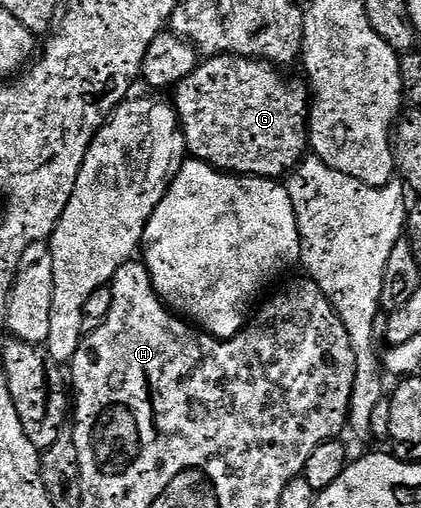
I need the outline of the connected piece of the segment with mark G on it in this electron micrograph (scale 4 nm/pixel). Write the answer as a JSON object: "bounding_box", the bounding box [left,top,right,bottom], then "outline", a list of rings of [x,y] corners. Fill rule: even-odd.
{"bounding_box":[172,55,308,179],"outline":[[[233,55],[206,57],[199,64],[198,68],[192,71],[192,75],[184,78],[172,93],[172,96],[174,96],[172,104],[178,110],[178,120],[182,123],[182,134],[186,140],[187,154],[193,160],[203,161],[206,165],[212,165],[216,169],[221,169],[235,175],[282,179],[291,171],[297,169],[300,162],[308,153],[308,93],[301,80],[299,80],[300,82],[285,81],[277,72],[281,73],[271,62],[260,61],[252,57],[235,57]]]}

